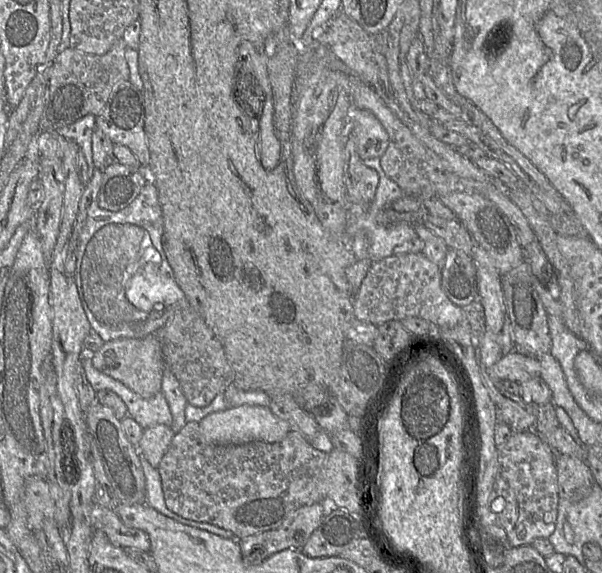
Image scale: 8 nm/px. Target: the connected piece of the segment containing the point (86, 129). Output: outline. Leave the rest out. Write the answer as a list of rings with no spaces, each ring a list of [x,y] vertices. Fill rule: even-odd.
[[[86,115],[75,123],[57,130],[65,139],[76,143],[83,153],[88,165],[89,180],[96,169],[92,152],[92,137],[95,130],[96,116],[94,115]]]

